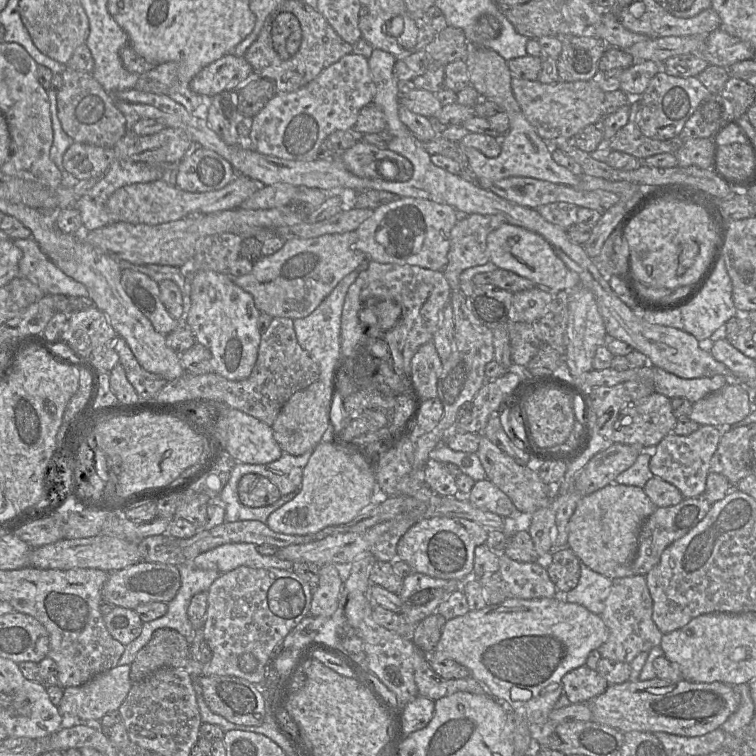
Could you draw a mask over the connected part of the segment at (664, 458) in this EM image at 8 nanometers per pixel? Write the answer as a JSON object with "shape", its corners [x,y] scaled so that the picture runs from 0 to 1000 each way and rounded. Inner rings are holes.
{"shape":[[[927,562],[909,577],[886,573],[861,595],[858,619],[865,630],[894,643],[905,659],[927,656],[934,647],[940,606],[950,591],[954,577],[954,566],[939,562]]]}

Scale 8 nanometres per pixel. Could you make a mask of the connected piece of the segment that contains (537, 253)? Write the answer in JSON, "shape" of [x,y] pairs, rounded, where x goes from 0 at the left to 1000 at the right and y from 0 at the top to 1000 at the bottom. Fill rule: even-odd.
{"shape":[[[672,295],[664,296],[646,310],[643,324],[647,344],[657,354],[697,368],[709,374],[710,380],[721,381],[728,386],[739,386],[757,384],[767,374],[766,364],[746,349],[730,325],[717,312],[694,302]]]}

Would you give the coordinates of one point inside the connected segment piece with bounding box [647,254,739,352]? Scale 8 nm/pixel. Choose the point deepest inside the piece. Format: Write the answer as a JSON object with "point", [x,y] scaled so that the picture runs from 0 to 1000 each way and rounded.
{"point":[943,405]}

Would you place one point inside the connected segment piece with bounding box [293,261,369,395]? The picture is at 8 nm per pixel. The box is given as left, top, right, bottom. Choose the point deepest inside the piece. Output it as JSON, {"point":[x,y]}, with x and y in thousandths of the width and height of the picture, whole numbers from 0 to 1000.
{"point":[422,442]}

